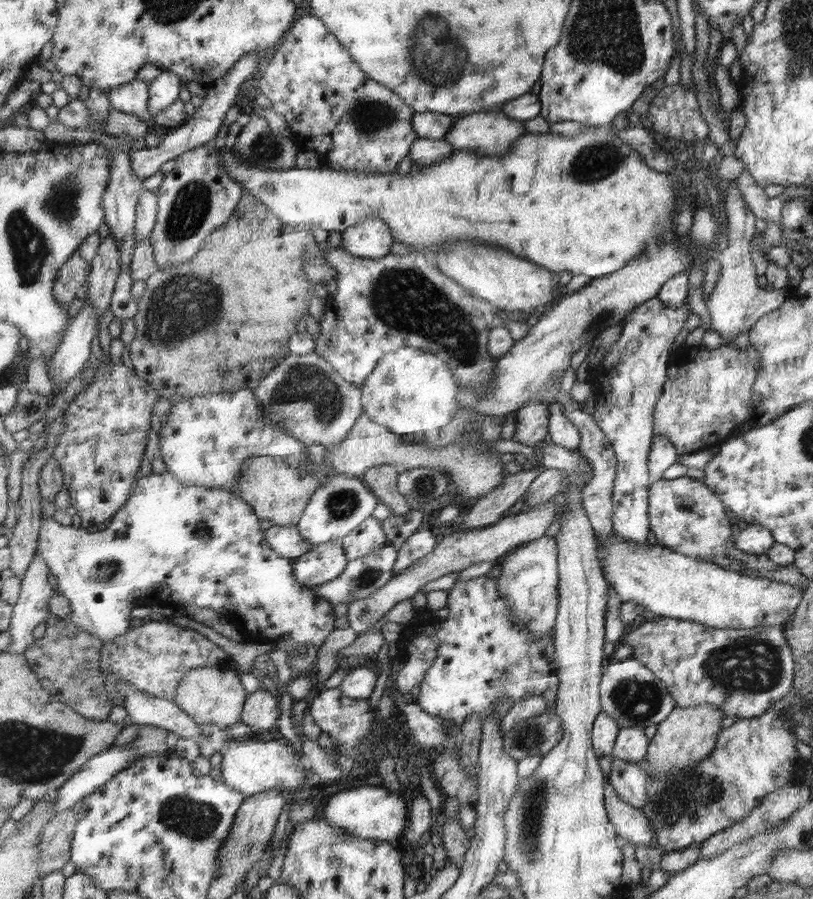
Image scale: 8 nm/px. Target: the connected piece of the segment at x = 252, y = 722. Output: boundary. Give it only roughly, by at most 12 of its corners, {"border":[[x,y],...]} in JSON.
{"border":[[247,693],[241,722],[259,732],[278,720],[278,698]]}

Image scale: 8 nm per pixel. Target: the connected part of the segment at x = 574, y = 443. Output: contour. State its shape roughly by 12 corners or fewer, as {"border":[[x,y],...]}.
{"border":[[558,402],[548,403],[548,433],[554,444],[579,448],[580,431]]}

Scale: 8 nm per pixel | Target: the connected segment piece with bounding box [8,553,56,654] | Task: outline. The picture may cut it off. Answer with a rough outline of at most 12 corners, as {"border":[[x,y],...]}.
{"border":[[35,553],[12,611],[12,654],[23,654],[44,625],[56,587]]}

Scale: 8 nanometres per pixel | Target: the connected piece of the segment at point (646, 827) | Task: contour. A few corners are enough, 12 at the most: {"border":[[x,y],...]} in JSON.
{"border":[[609,783],[606,806],[619,838],[635,848],[658,848],[641,809]]}

